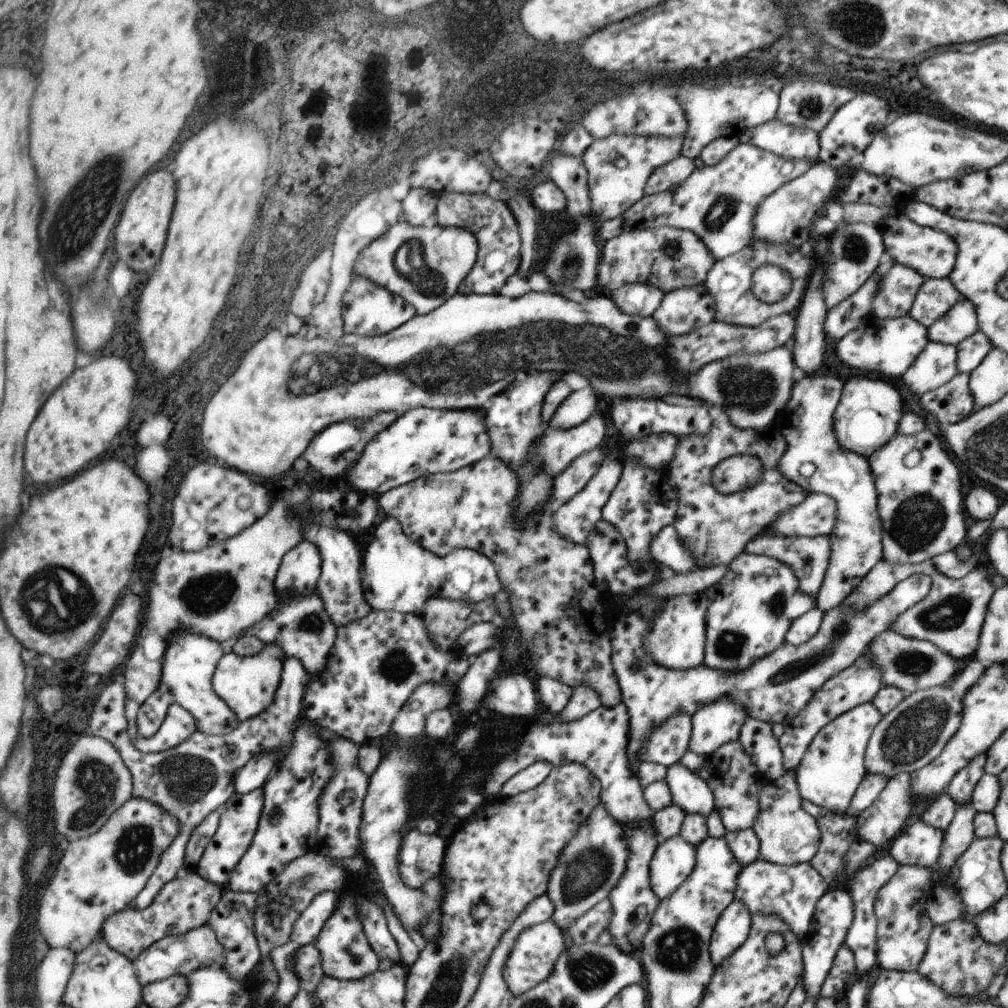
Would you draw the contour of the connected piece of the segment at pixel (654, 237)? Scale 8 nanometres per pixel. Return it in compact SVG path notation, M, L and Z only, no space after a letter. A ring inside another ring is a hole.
M667 226L625 230L617 238L601 242L597 290L609 294L629 284L649 284L661 288L663 294L671 294L675 290L703 286L713 266L715 256L707 248L707 244L693 232Z

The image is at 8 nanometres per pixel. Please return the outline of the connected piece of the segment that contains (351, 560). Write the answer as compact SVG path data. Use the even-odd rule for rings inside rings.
M311 528L311 532L307 532L307 540L315 540L315 544L323 548L323 580L319 580L319 596L323 596L323 602L327 604L327 612L335 626L347 626L349 622L355 622L369 614L371 608L363 600L359 580L361 552L355 546L355 540L347 532L337 528Z

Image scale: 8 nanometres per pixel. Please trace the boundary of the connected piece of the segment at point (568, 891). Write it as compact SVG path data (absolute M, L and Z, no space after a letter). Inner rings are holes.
M601 804L593 810L587 824L579 828L575 838L563 850L557 868L553 868L551 872L549 892L547 892L547 896L555 904L553 922L563 932L569 926L573 926L579 918L583 918L599 902L607 900L611 890L621 880L627 866L627 858L629 858L629 848L625 838L627 836L623 834L621 826L609 816L609 812Z

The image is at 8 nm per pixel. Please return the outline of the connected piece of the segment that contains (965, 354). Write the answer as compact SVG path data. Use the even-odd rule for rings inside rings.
M975 332L973 336L969 336L961 344L957 344L959 374L971 374L981 364L981 360L985 360L985 356L991 350L993 350L993 346L983 332Z

